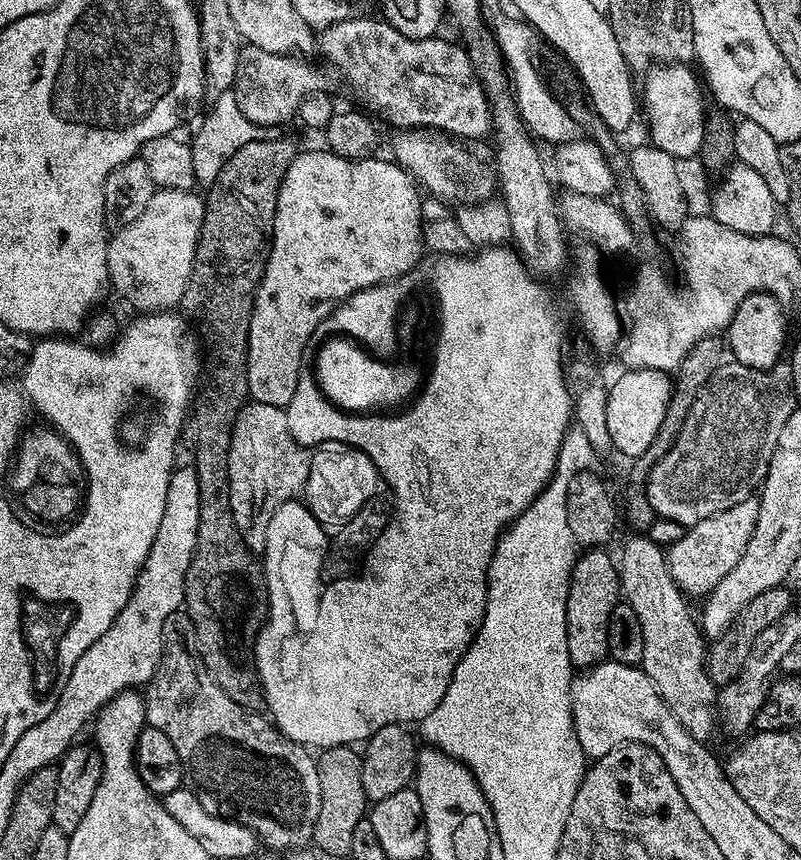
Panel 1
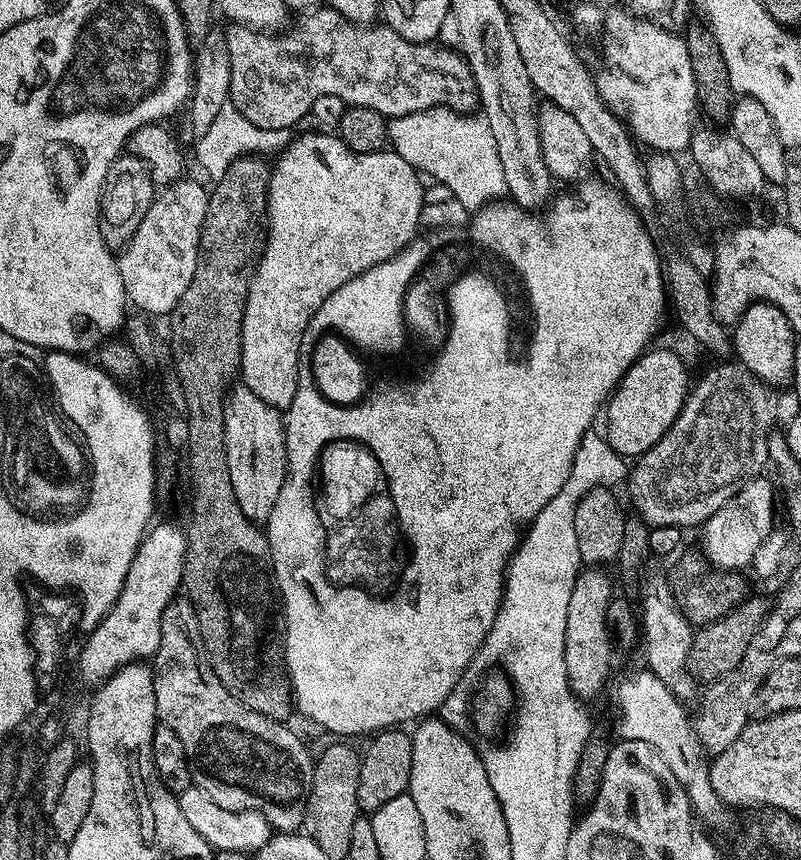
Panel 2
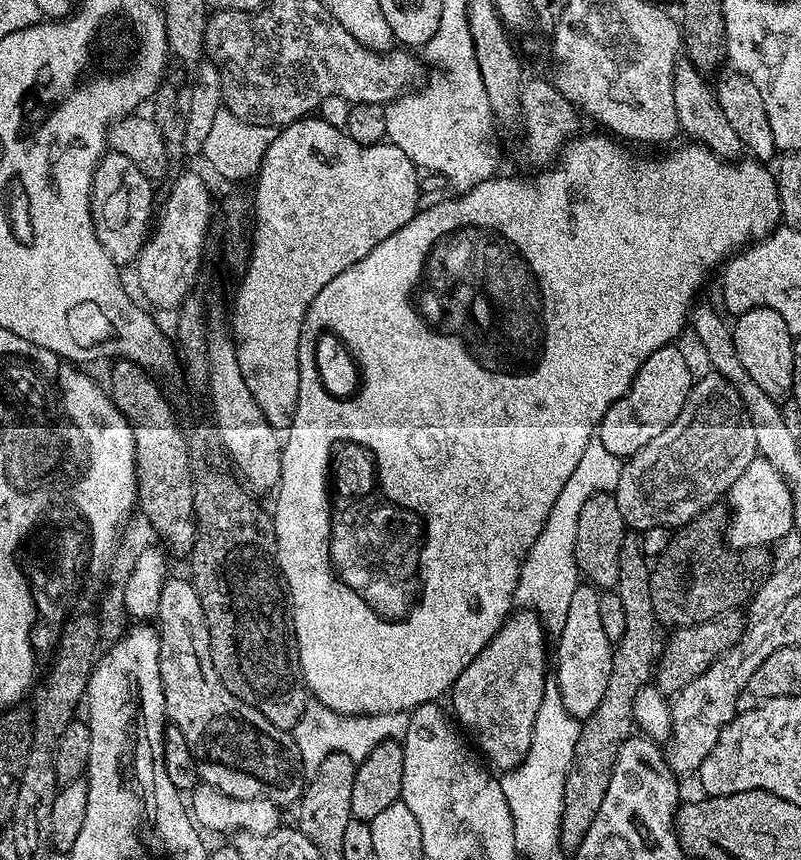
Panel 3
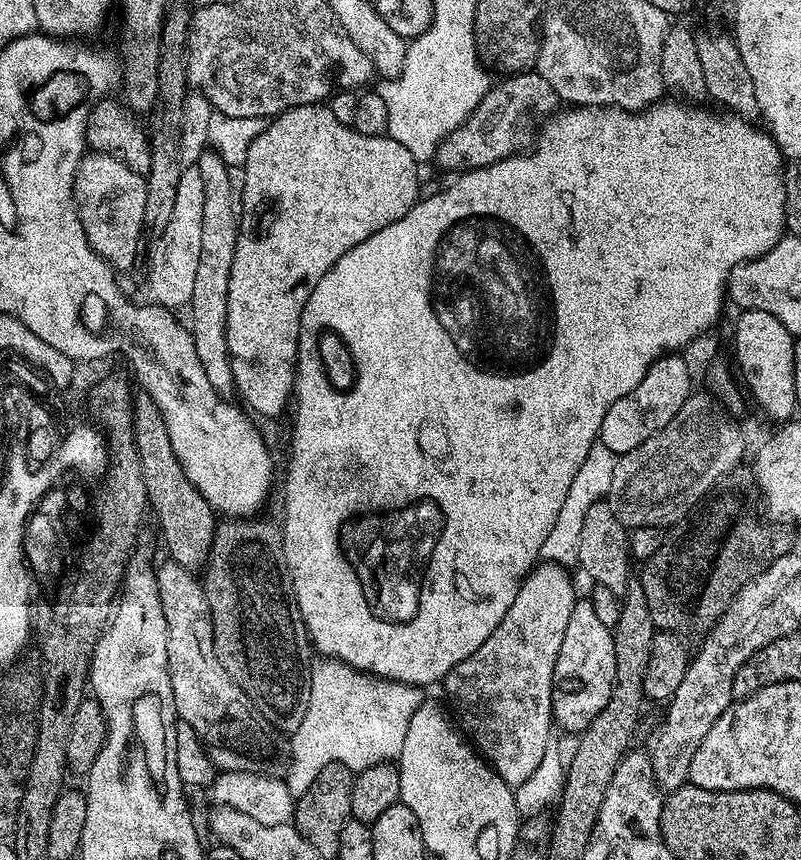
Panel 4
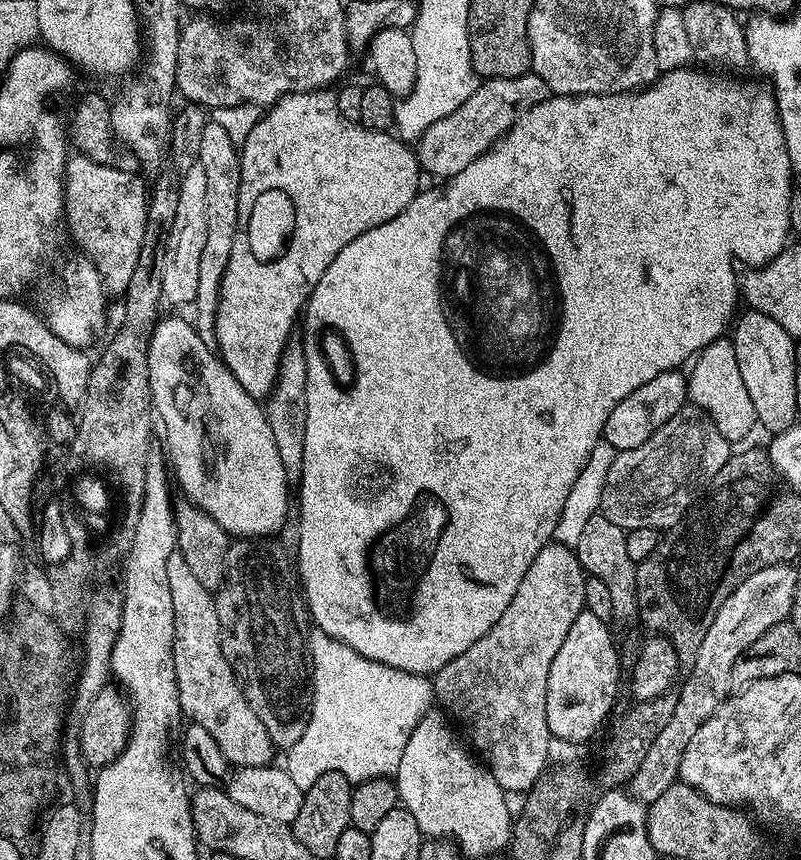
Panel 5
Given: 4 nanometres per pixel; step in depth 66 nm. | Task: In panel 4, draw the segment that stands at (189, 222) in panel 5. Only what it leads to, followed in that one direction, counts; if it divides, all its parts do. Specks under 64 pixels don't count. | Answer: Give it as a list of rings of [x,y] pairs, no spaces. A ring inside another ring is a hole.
[[[195,166],[185,167],[182,178],[178,178],[178,199],[174,204],[174,214],[170,217],[170,226],[166,226],[166,230],[158,237],[155,237],[152,253],[148,256],[148,288],[152,291],[151,299],[157,304],[161,304],[164,308],[180,310],[180,307],[191,305],[192,295],[194,294],[194,278],[198,278],[198,258],[202,254],[202,209],[206,203],[206,186],[202,186],[202,174]]]

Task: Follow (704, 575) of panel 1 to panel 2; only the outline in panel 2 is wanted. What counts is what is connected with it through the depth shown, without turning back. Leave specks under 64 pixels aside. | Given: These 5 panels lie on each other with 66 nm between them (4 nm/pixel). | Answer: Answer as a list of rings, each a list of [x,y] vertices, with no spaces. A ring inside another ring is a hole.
[[[752,480],[741,483],[733,491],[726,503],[705,520],[704,556],[716,570],[743,570],[752,563],[752,556],[760,544],[774,531],[772,525],[772,488],[764,480]],[[749,483],[749,484],[748,484]]]

